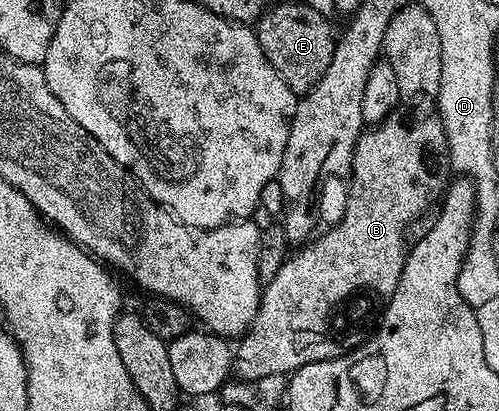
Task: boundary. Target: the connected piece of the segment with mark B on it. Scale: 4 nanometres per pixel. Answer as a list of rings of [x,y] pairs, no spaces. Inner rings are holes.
[[[420,114],[412,118],[416,120],[407,120],[400,115],[387,116],[380,124],[361,132],[356,139],[352,171],[347,181],[348,201],[344,204],[340,224],[334,225],[329,232],[321,231],[315,238],[297,247],[289,255],[282,270],[274,274],[269,284],[263,285],[258,314],[239,341],[240,348],[238,344],[238,351],[234,356],[234,372],[239,379],[263,378],[268,374],[288,376],[310,362],[322,362],[329,360],[331,356],[341,355],[346,345],[336,333],[336,319],[340,316],[339,304],[353,296],[354,299],[379,309],[394,294],[404,269],[404,231],[411,226],[412,219],[431,202],[436,188],[445,187],[444,171],[449,171],[450,168],[446,130],[439,115]]]

